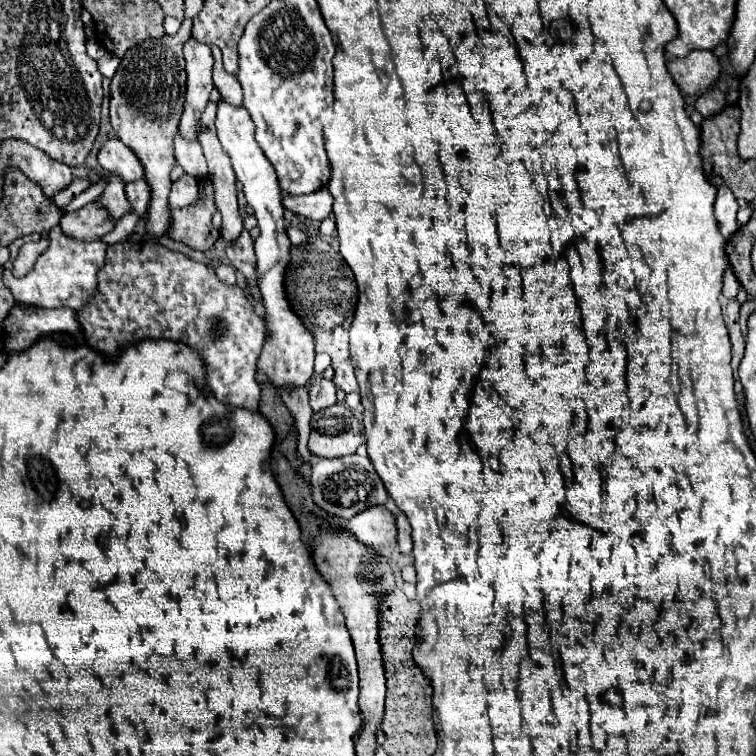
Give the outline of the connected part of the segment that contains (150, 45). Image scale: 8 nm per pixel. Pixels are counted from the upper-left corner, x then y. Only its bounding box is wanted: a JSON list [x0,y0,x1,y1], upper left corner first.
[109,18,191,236]

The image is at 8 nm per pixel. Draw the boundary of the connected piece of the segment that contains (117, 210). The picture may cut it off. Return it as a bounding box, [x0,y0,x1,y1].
[99,174,131,222]

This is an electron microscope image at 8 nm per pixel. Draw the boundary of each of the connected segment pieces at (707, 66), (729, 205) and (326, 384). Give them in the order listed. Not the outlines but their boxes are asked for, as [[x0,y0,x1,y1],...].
[[669,50,721,96],[715,186,739,238],[309,380,337,412]]

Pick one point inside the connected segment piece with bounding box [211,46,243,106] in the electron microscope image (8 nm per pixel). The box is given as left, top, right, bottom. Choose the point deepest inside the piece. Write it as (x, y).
(228, 84)

